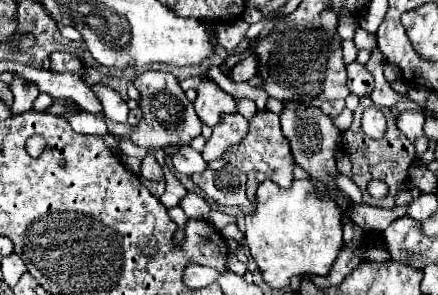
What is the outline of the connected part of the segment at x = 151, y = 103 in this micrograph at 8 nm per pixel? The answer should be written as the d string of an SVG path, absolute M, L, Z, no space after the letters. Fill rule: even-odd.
M145 71L135 79L137 91L141 91L141 109L143 109L143 119L137 127L131 127L124 123L117 123L107 118L109 133L121 135L125 139L131 139L139 147L169 147L173 143L189 145L195 137L201 135L201 119L197 117L193 103L185 97L185 91L181 89L177 77L167 71ZM157 103L157 107L155 107Z

